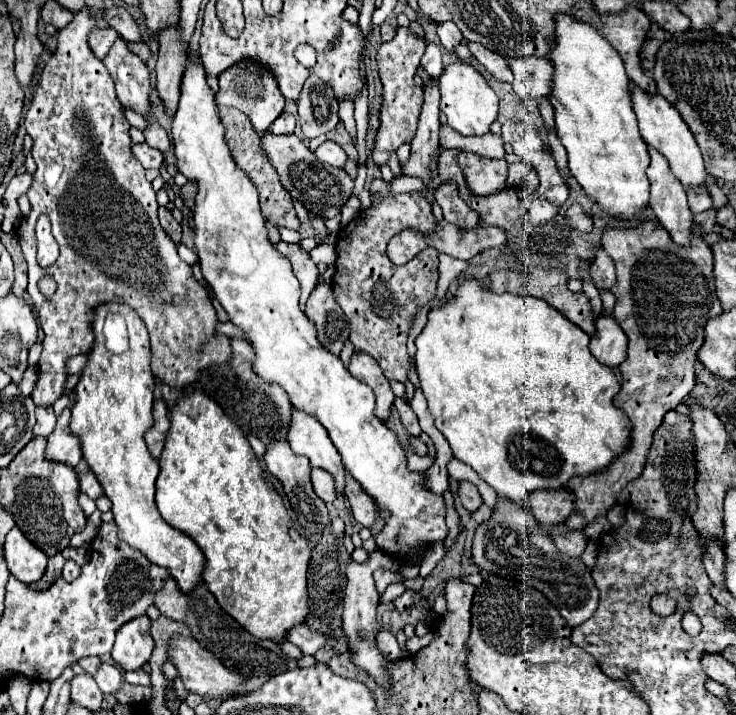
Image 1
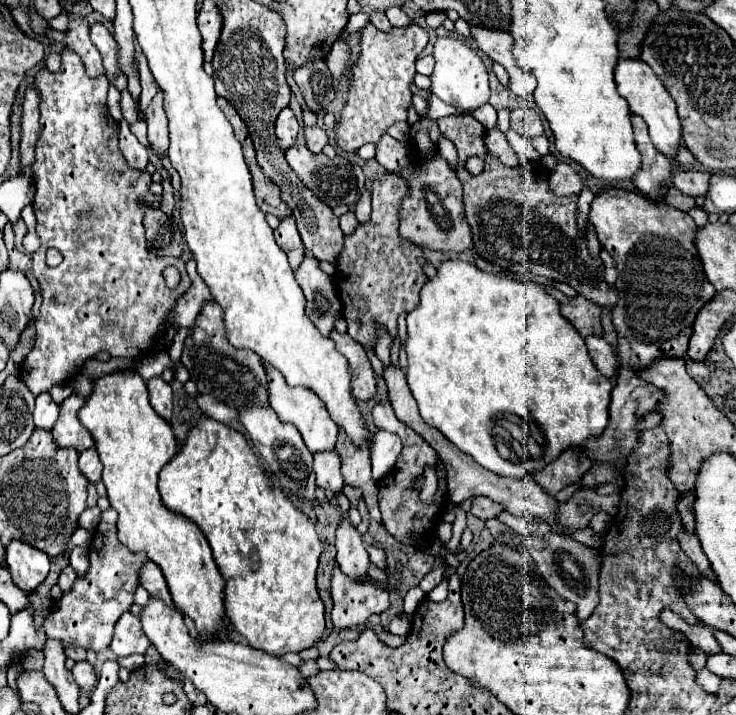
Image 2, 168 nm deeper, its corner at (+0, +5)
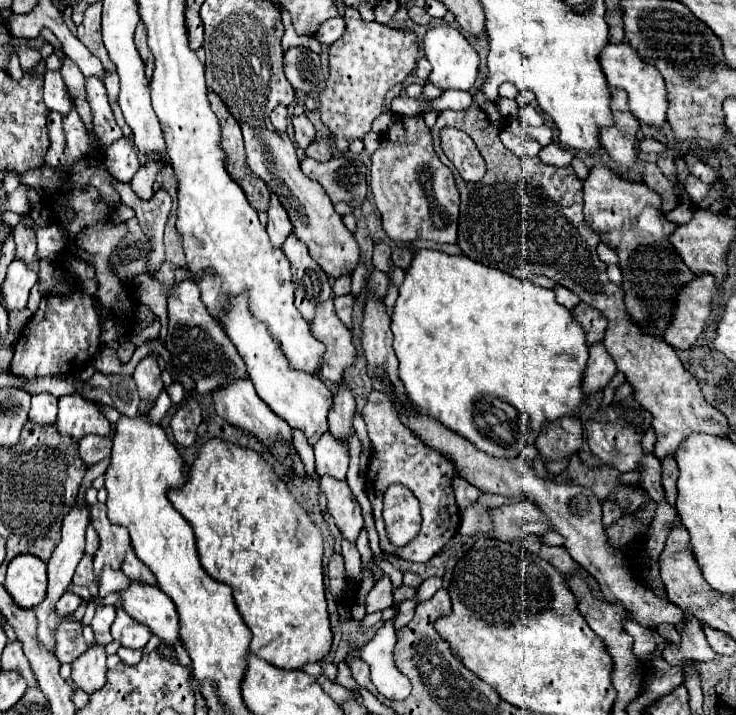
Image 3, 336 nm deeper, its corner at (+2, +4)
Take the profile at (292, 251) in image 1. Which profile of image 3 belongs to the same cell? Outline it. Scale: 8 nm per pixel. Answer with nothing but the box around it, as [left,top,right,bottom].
[268,192,292,248]

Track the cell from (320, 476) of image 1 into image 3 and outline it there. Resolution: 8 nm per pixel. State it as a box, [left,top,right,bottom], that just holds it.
[314,432,348,480]

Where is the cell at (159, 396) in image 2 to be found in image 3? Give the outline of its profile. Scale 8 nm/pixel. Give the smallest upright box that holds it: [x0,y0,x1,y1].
[134,354,164,400]

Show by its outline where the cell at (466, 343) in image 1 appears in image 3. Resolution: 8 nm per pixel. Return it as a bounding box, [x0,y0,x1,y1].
[392,250,588,458]

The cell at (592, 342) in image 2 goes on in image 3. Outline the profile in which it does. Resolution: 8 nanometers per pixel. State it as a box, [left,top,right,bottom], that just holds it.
[582,344,616,396]

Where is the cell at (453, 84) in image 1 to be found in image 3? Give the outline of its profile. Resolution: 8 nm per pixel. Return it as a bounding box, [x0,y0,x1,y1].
[424,24,480,90]

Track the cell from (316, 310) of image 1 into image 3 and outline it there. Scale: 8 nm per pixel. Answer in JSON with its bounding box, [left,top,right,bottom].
[282,234,332,322]

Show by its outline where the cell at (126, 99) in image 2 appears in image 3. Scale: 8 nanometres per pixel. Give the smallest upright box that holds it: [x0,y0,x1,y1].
[104,72,118,102]

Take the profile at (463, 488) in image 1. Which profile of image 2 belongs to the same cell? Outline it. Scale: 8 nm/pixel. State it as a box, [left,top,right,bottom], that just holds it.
[470,495,504,519]

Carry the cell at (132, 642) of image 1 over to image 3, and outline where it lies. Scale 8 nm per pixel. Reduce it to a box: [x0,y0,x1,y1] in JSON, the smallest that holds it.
[112,608,152,650]

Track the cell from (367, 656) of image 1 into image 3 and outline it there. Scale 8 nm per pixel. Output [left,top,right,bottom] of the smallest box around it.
[318,476,362,542]

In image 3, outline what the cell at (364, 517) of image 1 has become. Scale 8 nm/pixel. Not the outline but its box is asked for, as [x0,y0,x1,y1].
[328,384,354,442]

